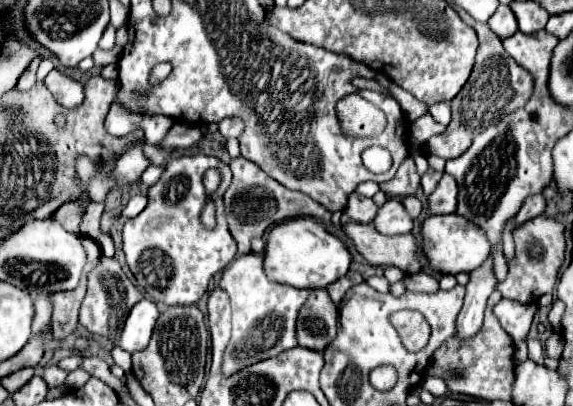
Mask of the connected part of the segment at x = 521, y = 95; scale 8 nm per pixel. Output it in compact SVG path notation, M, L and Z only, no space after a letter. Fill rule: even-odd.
M469 17L469 21L471 21L471 27L477 31L479 49L477 49L475 65L473 65L473 71L467 79L467 83L463 85L459 95L451 101L453 103L453 119L441 135L427 139L425 145L411 145L411 149L409 149L411 157L413 155L425 155L425 157L437 155L443 159L455 159L455 157L463 155L471 147L473 137L477 133L481 133L481 125L483 125L483 129L487 129L489 125L499 123L505 115L523 107L533 95L531 73L515 63L515 59L503 49L501 39L489 29L487 23L473 21L471 17ZM481 111L483 111L483 117L481 117Z

